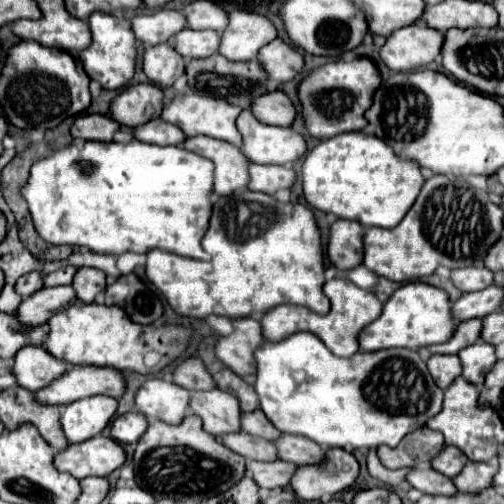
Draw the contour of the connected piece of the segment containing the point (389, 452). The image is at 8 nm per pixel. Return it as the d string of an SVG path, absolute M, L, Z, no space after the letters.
M427 426L411 432L395 448L379 446L377 456L385 468L413 468L417 462L429 462L445 446L441 432L433 432Z

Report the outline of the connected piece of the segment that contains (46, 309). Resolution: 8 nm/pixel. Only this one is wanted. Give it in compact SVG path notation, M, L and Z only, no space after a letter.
M71 286L39 290L19 304L19 308L15 310L15 318L25 326L39 326L45 324L45 320L49 320L49 312L59 312L61 308L67 308L75 300L77 298L73 296Z

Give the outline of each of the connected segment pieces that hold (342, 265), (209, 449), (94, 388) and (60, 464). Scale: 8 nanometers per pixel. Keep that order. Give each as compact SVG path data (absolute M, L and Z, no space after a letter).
M337 220L329 226L327 256L339 270L349 270L361 264L361 236L365 228L359 222Z
M189 414L181 424L171 426L165 422L149 422L145 434L141 436L137 450L133 454L135 482L153 494L155 500L197 500L203 502L217 492L225 492L241 480L245 472L245 458L225 448L215 436L209 436L201 428L201 418Z
M77 364L71 366L65 374L55 378L49 386L35 392L35 400L39 404L71 404L75 400L107 394L119 398L125 390L125 380L115 368L99 368Z
M93 436L85 442L69 444L53 458L53 466L59 472L69 472L77 480L87 476L107 476L123 462L125 452L121 444L105 436Z

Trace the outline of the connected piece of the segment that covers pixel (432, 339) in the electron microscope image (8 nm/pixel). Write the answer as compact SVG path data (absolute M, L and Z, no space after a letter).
M407 282L397 288L389 300L383 304L383 312L377 320L365 326L357 340L363 352L373 352L381 348L413 348L419 350L429 344L441 344L449 340L457 322L451 318L449 296L431 284L425 282Z

